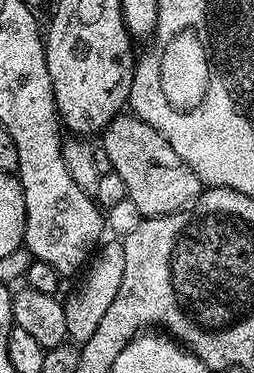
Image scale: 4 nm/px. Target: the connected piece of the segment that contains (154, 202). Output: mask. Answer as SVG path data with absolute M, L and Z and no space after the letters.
M128 114L117 115L102 132L102 146L110 157L112 171L118 173L126 184L127 202L133 203L144 217L185 210L200 196L200 179L194 169L190 169L190 165L186 165L186 161L182 161L174 149L170 149L170 141L166 141L158 129L151 127L147 118L135 119Z

